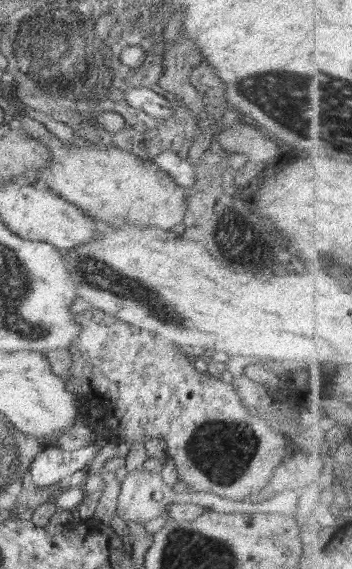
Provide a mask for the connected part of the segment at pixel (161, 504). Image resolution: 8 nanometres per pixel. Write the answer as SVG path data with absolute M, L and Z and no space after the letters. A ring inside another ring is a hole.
M136 468L126 474L118 496L117 514L127 525L165 516L169 505L175 503L176 494L156 472Z

